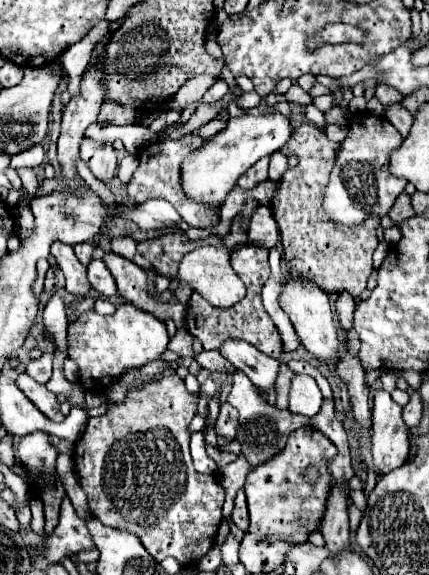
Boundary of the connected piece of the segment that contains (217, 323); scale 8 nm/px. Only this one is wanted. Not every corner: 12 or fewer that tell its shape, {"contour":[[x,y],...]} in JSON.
{"contour":[[194,292],[186,328],[204,350],[246,340],[272,358],[284,352],[260,294],[230,308]]}

